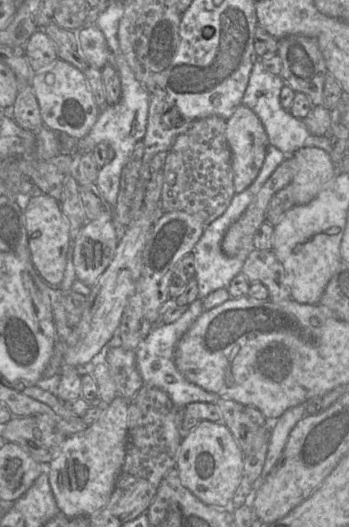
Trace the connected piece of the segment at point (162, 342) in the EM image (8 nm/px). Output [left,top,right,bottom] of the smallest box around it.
[136,299,219,409]

